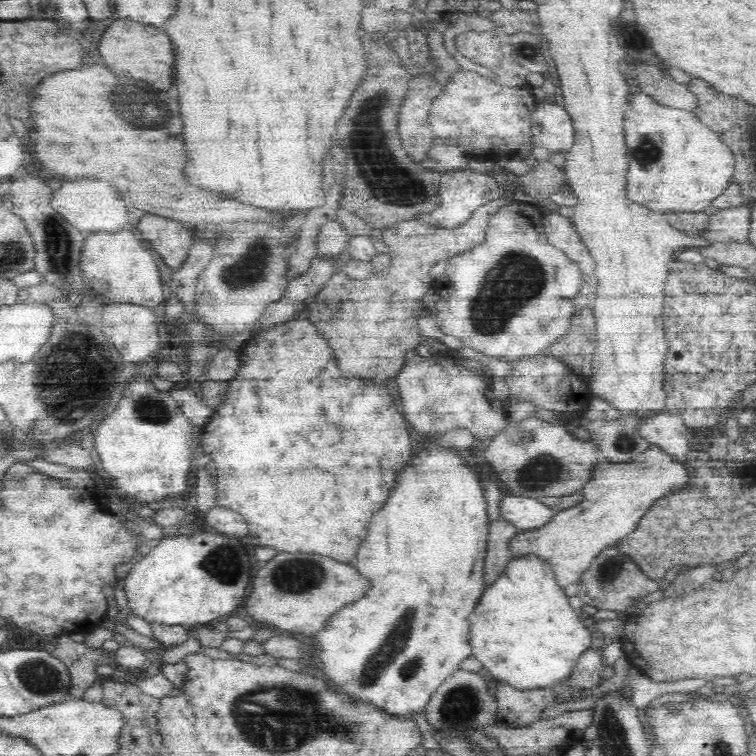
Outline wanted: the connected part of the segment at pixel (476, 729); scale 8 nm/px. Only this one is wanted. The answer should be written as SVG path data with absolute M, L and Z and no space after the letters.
M458 669L436 688L426 710L423 710L436 739L476 743L482 740L485 728L496 725L499 708L495 690L490 686L488 678L482 672Z

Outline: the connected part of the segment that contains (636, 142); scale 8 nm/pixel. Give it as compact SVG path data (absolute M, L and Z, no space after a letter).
M636 91L628 102L630 110L626 111L623 131L626 132L626 150L628 150L627 197L649 211L668 214L688 211L704 211L713 200L732 183L734 157L724 146L720 136L706 128L691 111L676 110L654 102L650 97Z

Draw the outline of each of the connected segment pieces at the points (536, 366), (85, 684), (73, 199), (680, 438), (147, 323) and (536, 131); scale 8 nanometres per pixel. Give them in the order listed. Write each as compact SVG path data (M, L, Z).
M547 353L520 356L514 360L508 359L508 362L512 364L512 370L508 376L502 377L502 380L508 384L512 394L522 396L528 404L542 406L556 412L558 416L564 416L566 422L578 416L584 417L584 412L595 394L588 387L586 378L574 374L564 361Z
M90 651L80 660L68 665L66 670L68 671L70 682L68 682L66 698L84 696L85 690L100 679L95 672L95 666L105 663L104 660L106 659L102 658L100 651Z
M80 178L64 182L60 190L55 190L51 200L51 211L58 211L72 226L87 234L96 230L120 230L128 224L128 208L118 194L118 190L100 178Z
M662 413L640 421L639 424L632 423L644 440L658 447L678 464L684 464L688 460L692 452L690 450L692 434L677 414Z
M107 302L103 308L99 327L106 340L116 346L121 358L127 363L140 363L152 359L158 351L158 323L150 307L131 302Z
M540 102L531 116L532 144L547 148L550 152L566 152L574 143L576 131L565 106L553 102Z

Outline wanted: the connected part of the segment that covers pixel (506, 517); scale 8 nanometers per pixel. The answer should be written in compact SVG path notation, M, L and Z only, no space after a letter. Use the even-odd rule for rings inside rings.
M505 492L499 503L502 520L514 525L518 530L538 528L550 516L552 510L533 498L514 496Z

